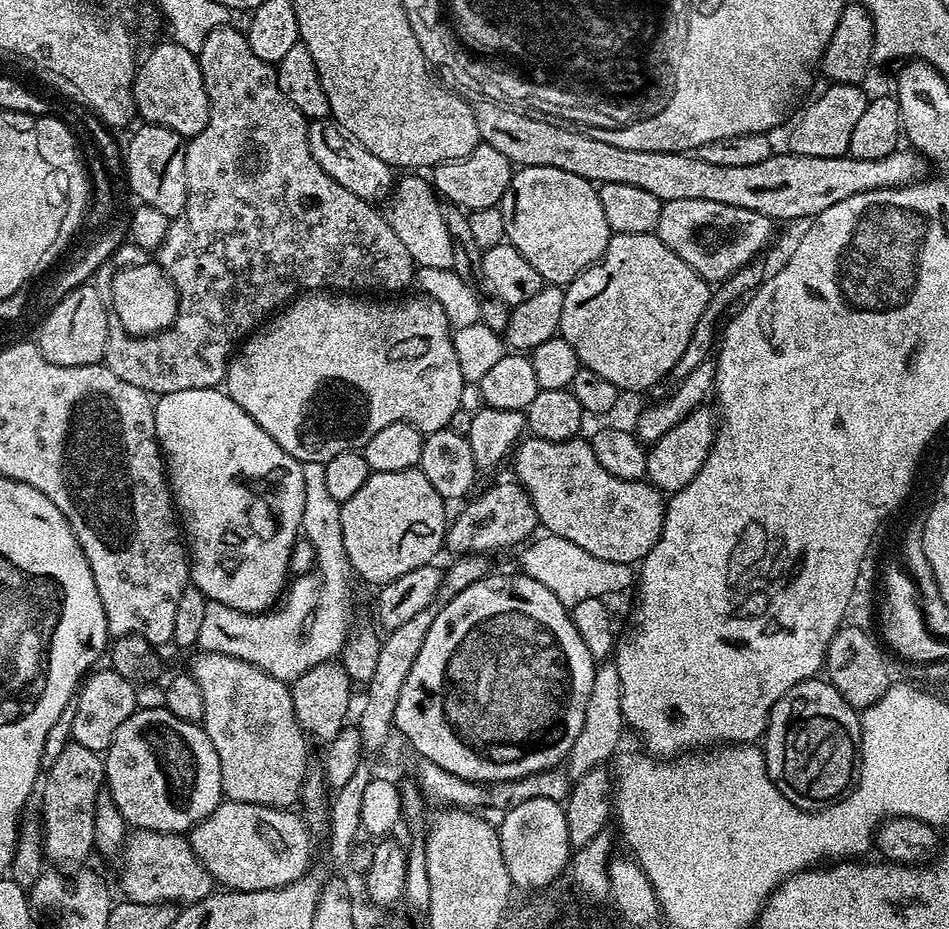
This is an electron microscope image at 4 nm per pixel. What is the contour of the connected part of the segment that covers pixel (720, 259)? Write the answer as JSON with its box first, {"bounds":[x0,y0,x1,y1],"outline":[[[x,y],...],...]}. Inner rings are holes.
{"bounds":[655,200,774,282],"outline":[[[679,200],[678,202],[663,201],[660,206],[660,217],[655,235],[659,236],[661,242],[686,266],[690,266],[703,280],[719,282],[729,280],[733,274],[744,268],[747,264],[757,259],[756,255],[768,244],[772,236],[774,221],[758,214],[754,210],[742,210],[742,206],[722,206],[722,202],[702,202],[701,200]]]}

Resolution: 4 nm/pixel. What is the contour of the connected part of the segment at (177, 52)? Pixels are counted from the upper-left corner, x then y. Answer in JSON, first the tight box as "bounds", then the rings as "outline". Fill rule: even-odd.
{"bounds":[134,42,210,136],"outline":[[[171,42],[160,44],[139,61],[134,78],[136,116],[145,124],[161,124],[179,136],[197,136],[210,118],[210,105],[197,53]]]}

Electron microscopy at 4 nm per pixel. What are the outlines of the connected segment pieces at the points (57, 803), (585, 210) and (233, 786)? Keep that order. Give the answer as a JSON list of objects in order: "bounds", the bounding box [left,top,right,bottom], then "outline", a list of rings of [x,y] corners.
[{"bounds":[40,742,105,870],"outline":[[[68,742],[68,745],[56,756],[52,765],[49,763],[46,768],[46,779],[42,784],[40,796],[40,812],[44,815],[42,819],[42,843],[45,857],[52,860],[53,865],[68,870],[73,866],[80,866],[88,855],[93,855],[95,849],[95,802],[98,794],[105,787],[104,779],[104,758],[101,753],[94,750],[86,750],[86,746],[75,742]]]},{"bounds":[498,166,614,286],"outline":[[[523,166],[517,167],[512,173],[510,186],[506,190],[506,194],[500,200],[498,207],[502,214],[504,234],[507,243],[512,244],[514,250],[518,250],[518,254],[522,254],[522,258],[526,258],[526,262],[530,262],[530,266],[534,266],[534,270],[538,270],[538,274],[541,278],[550,284],[558,284],[561,286],[571,284],[578,273],[584,272],[590,265],[596,263],[596,261],[604,255],[606,246],[614,235],[612,227],[606,222],[606,214],[602,214],[602,202],[600,201],[600,193],[597,185],[586,178],[578,178],[578,174],[570,174],[566,170],[554,170],[554,166],[530,166],[529,168]]]},{"bounds":[190,650,310,809],"outline":[[[203,650],[197,653],[192,660],[190,675],[202,689],[202,706],[204,707],[202,727],[210,738],[210,742],[214,742],[214,750],[218,750],[218,766],[222,770],[222,790],[225,797],[238,802],[291,809],[292,803],[295,805],[299,801],[304,780],[310,771],[309,741],[294,714],[291,687],[285,681],[266,674],[258,666],[242,658]]]}]

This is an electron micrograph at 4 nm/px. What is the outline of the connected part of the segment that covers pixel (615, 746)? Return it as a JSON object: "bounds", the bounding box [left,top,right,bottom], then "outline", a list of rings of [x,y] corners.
{"bounds":[566,662,624,777],"outline":[[[604,662],[597,667],[594,686],[590,686],[590,698],[586,698],[586,718],[582,722],[582,730],[578,730],[578,738],[574,738],[574,746],[570,746],[568,751],[566,771],[569,777],[580,777],[586,774],[586,770],[594,770],[611,761],[621,747],[619,744],[624,732],[622,681],[618,678],[615,663]]]}

